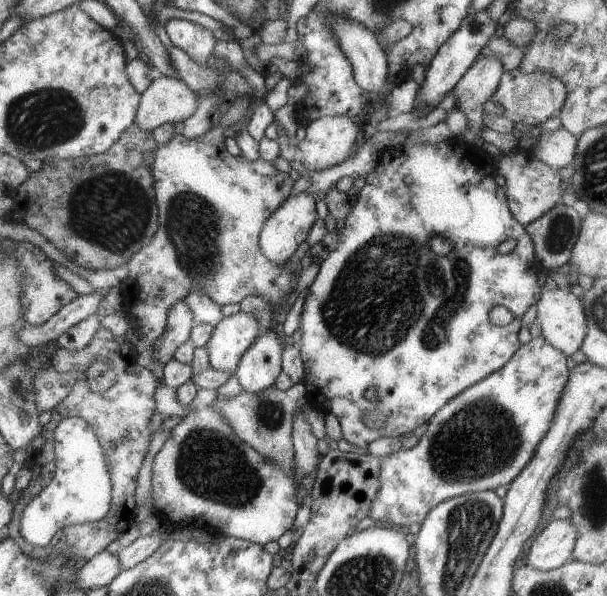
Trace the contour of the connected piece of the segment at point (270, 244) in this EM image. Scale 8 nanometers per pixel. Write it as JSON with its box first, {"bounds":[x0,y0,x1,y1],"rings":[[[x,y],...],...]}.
{"bounds":[259,191,318,263],"rings":[[[304,191],[295,195],[290,195],[274,211],[270,218],[263,224],[259,236],[259,245],[266,258],[275,263],[288,263],[289,258],[297,251],[297,248],[306,241],[308,232],[318,219],[316,214],[316,199],[312,193]]]}

